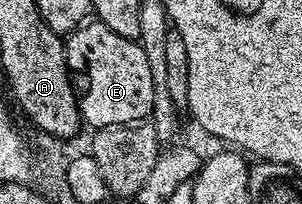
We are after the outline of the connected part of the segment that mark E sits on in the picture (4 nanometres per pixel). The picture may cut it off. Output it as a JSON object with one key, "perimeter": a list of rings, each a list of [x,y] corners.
{"perimeter":[[[90,21],[64,40],[65,59],[81,104],[81,118],[93,129],[140,123],[153,114],[155,85],[140,42],[119,37],[107,25]]]}

